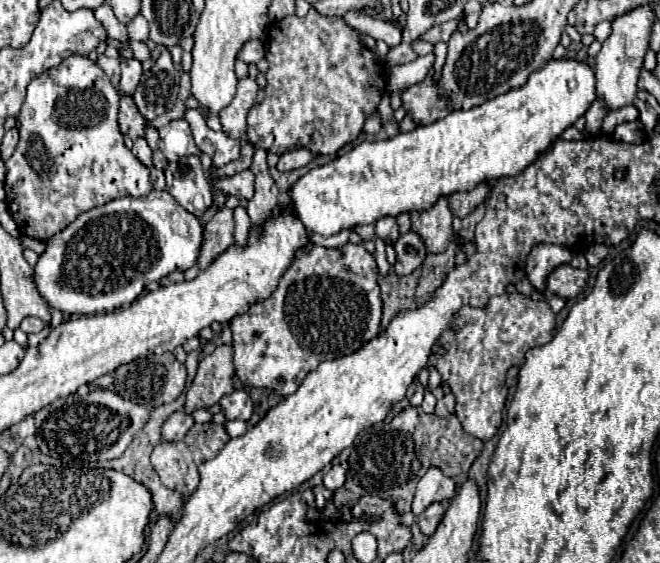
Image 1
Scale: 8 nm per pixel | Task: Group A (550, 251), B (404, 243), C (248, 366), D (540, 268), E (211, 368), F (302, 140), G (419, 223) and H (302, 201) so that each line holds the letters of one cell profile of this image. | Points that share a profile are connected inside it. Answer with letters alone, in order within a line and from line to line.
A D
B
C
E
F
G
H

